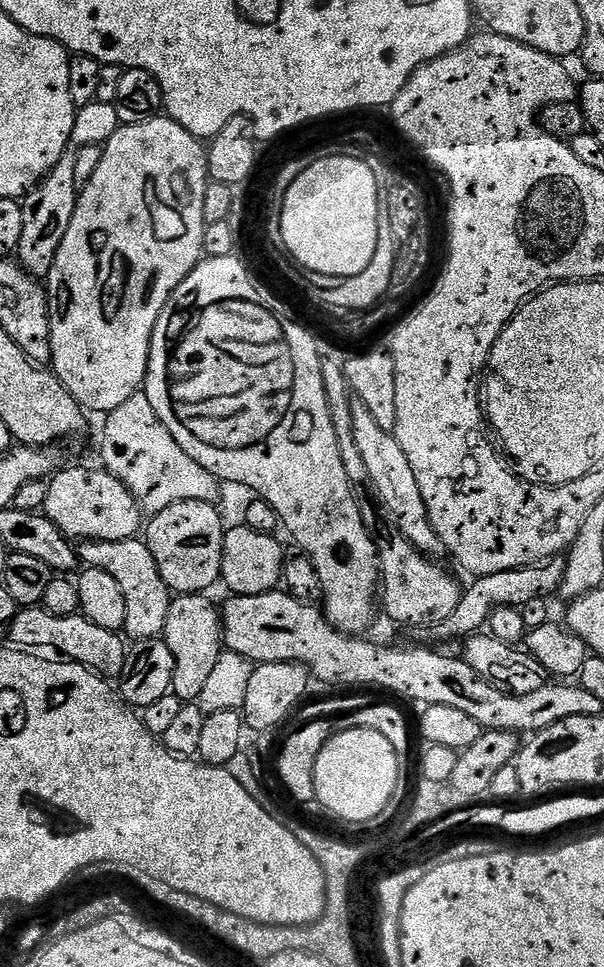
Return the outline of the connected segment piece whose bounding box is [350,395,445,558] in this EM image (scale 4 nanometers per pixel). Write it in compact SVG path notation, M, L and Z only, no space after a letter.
M353 395L350 402L350 418L354 418L354 443L358 445L358 454L362 454L362 463L366 466L368 483L375 499L380 500L379 507L388 511L392 519L391 527L416 547L424 556L440 558L445 555L442 538L434 530L430 522L430 514L426 510L426 498L422 498L422 490L414 478L414 470L402 451L402 442L398 442L395 432L382 430L378 421L370 415L370 410L362 403L362 398Z

